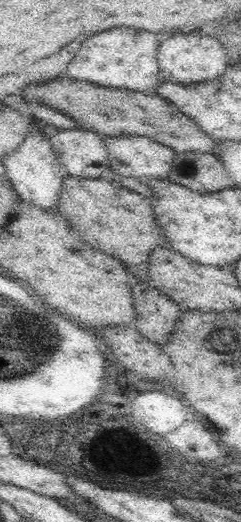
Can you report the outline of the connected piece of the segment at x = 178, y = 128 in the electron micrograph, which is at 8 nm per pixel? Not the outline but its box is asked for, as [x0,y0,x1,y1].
[23,80,218,155]

